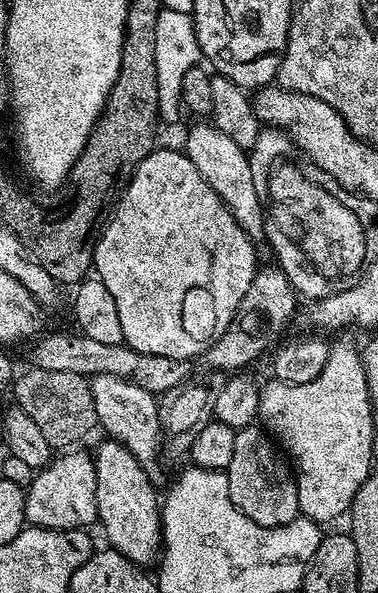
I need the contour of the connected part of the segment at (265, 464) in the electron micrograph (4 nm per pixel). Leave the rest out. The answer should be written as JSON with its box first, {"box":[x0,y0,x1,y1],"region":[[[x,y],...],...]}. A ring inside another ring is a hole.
{"box":[225,426,300,527],"region":[[[246,426],[235,433],[233,457],[225,471],[229,480],[230,499],[233,500],[234,506],[262,527],[281,527],[300,515],[298,483],[277,458],[274,449],[276,450],[276,447],[270,435],[262,427]]]}

